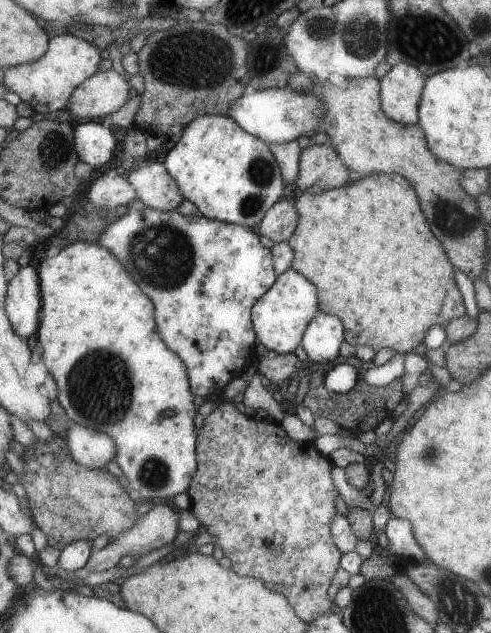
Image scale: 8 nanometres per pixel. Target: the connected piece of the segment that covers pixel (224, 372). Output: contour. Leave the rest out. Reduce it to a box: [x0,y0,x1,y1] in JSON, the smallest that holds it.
[97,207,278,399]

